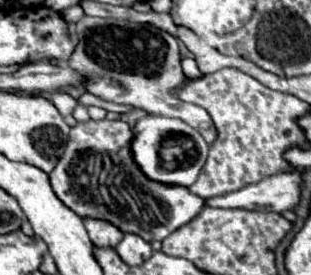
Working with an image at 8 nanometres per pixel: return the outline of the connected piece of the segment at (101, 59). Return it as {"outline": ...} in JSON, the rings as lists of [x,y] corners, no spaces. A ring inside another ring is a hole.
{"outline":[[[83,16],[77,22],[77,36],[83,40],[75,48],[67,64],[89,78],[85,86],[87,92],[115,104],[127,104],[145,110],[149,114],[179,118],[199,130],[207,144],[215,142],[217,130],[207,110],[195,104],[181,102],[177,96],[173,96],[173,90],[183,84],[185,74],[181,70],[177,40],[171,34],[149,24]]]}

